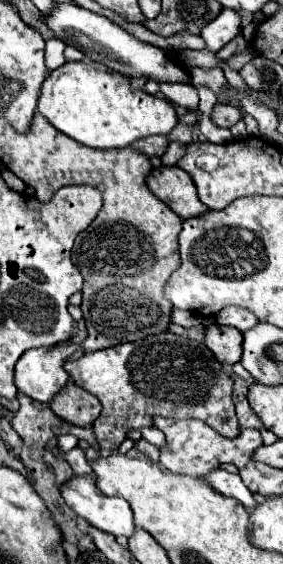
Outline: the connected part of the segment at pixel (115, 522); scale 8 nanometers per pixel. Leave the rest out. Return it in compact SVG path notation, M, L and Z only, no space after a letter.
M73 476L61 484L61 496L67 506L91 526L109 532L113 536L131 536L135 530L133 512L123 498L105 496L97 486L93 476Z

